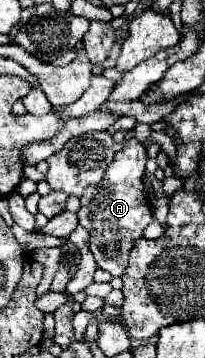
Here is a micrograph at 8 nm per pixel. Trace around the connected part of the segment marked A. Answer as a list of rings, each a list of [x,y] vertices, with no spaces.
[[[129,139],[125,147],[115,153],[113,163],[107,167],[103,181],[99,185],[87,187],[81,197],[79,209],[79,225],[89,231],[91,253],[97,261],[97,267],[109,271],[113,277],[121,277],[127,269],[129,251],[135,241],[143,235],[143,229],[151,223],[151,207],[145,199],[143,191],[143,173],[147,163],[147,151],[137,139]]]

